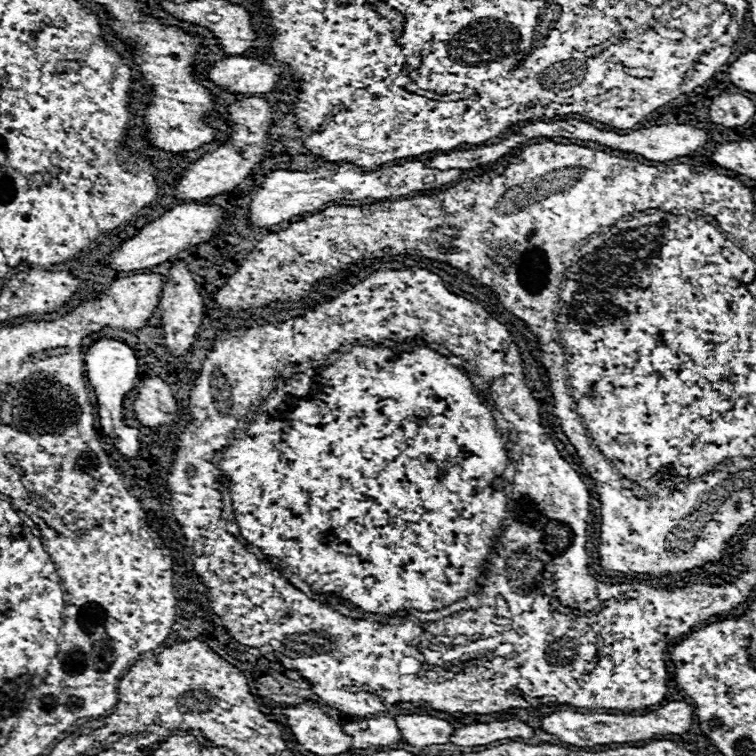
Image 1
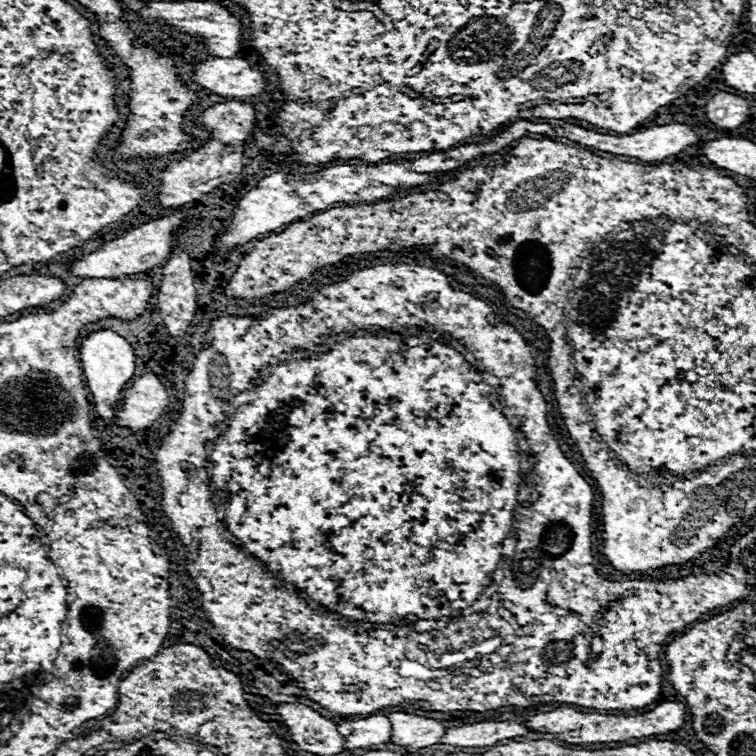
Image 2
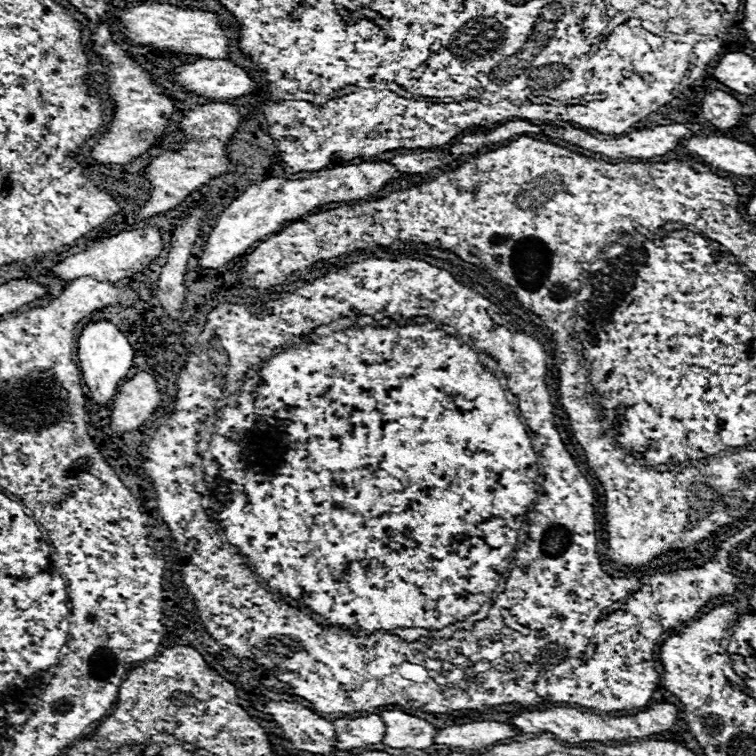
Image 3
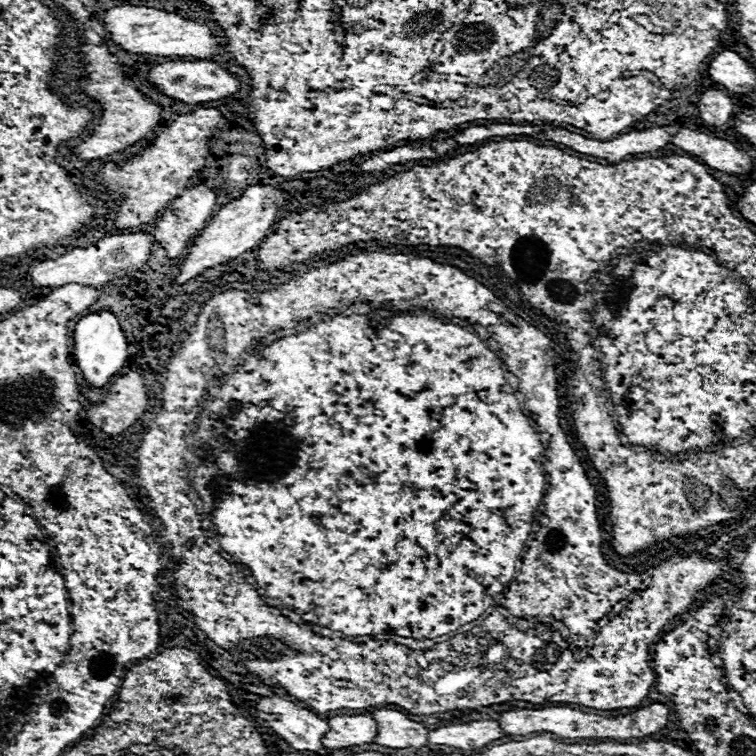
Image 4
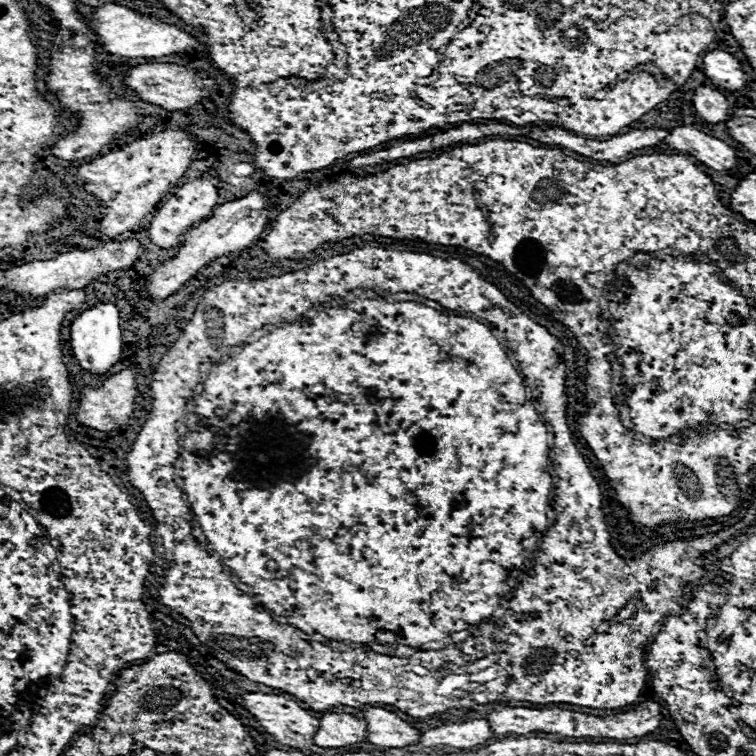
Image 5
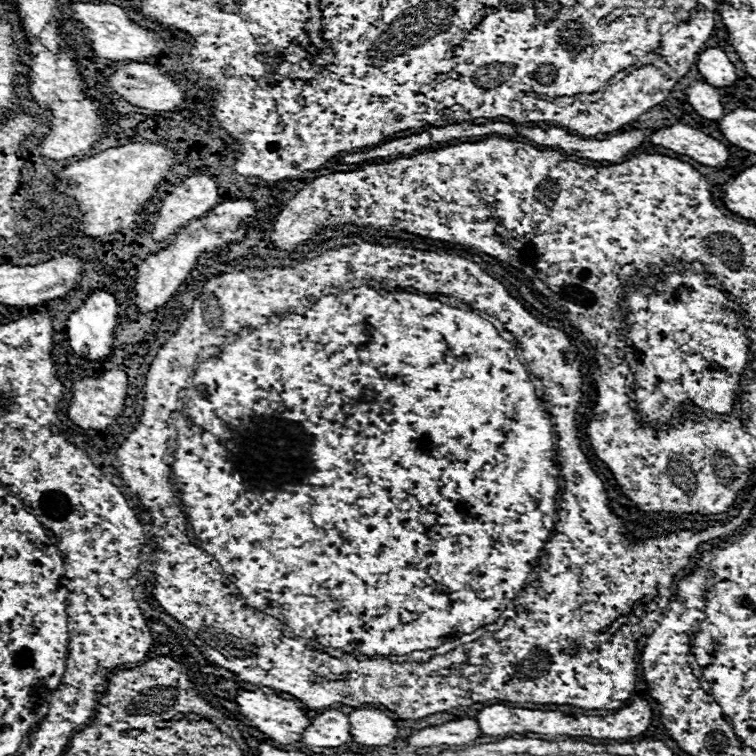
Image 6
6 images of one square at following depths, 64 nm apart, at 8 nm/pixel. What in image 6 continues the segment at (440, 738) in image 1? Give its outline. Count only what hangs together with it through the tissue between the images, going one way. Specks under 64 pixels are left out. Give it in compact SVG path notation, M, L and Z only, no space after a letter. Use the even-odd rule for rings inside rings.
M354 710L348 714L352 722L352 738L364 746L388 746L400 740L400 728L396 720L386 716L382 710Z

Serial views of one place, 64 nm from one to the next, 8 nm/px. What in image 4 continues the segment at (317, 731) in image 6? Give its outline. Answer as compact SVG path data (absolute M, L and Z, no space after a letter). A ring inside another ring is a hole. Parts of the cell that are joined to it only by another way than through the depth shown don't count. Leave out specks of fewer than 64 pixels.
M370 714L364 716L334 716L328 720L330 732L324 736L324 746L330 750L342 750L350 746L362 746L374 742L378 724Z

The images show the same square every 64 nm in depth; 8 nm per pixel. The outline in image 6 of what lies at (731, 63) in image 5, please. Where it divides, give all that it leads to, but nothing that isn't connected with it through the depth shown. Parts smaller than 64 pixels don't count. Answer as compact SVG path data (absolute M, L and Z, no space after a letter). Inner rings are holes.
M720 48L704 50L698 58L698 70L702 78L716 88L734 86L738 80L736 66L728 60L728 56Z

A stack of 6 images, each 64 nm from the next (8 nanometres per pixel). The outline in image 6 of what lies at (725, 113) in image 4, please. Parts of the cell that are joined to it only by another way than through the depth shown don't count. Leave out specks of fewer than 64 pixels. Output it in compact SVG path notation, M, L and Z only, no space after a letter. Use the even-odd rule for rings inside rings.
M694 82L686 88L688 102L692 108L706 120L720 120L724 116L724 106L720 102L720 94L716 92L714 86L706 82Z

